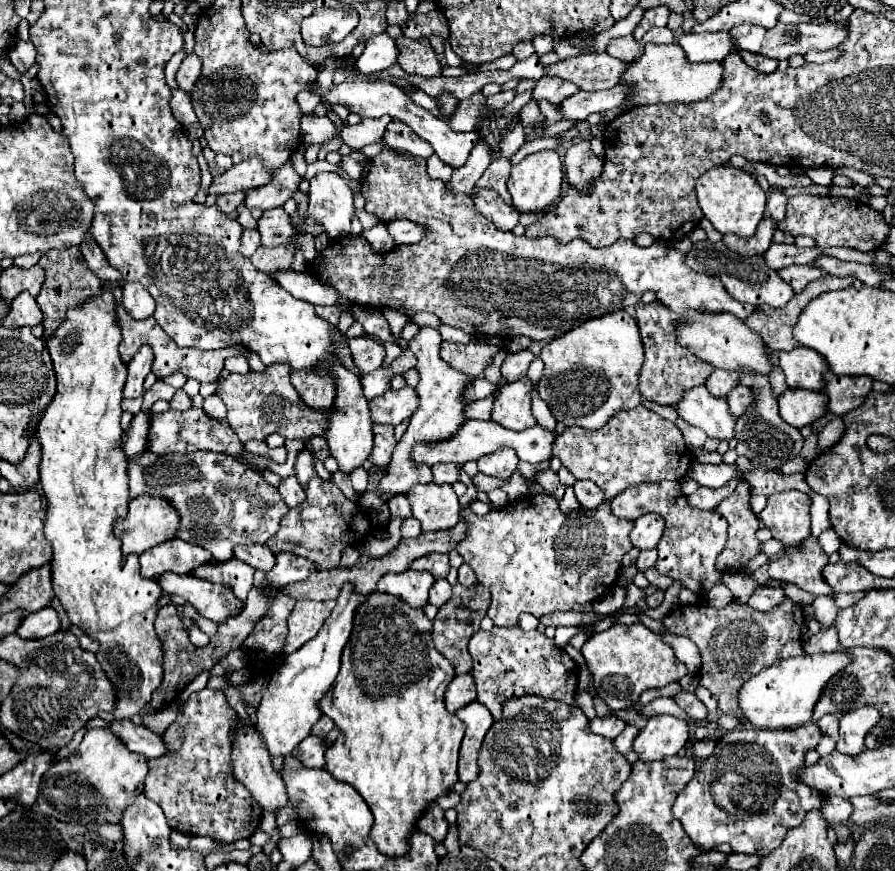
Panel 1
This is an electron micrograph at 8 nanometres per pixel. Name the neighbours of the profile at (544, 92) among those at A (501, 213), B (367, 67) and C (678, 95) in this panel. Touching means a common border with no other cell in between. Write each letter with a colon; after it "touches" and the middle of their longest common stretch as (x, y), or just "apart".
A: apart
B: apart
C: apart

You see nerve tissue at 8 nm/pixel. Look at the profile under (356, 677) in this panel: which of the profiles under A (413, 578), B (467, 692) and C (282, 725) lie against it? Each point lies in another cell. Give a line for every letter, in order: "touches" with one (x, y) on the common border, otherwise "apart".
A: touches (400, 597)
B: touches (444, 697)
C: touches (340, 656)

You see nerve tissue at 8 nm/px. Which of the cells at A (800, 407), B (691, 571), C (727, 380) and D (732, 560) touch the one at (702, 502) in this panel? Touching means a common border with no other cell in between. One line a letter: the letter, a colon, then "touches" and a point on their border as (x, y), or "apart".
A: apart
B: touches (697, 507)
C: apart
D: touches (728, 496)

